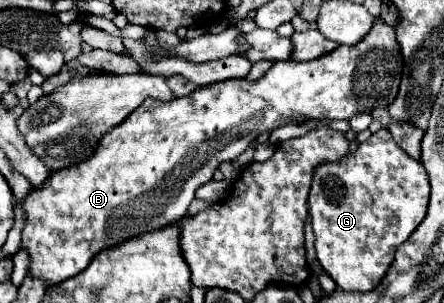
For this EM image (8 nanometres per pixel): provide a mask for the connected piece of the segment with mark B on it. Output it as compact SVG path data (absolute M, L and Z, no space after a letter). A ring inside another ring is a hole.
M380 17L374 21L374 29L370 29L370 33L358 43L358 45L340 45L336 47L332 53L328 53L326 57L320 57L316 61L306 61L306 63L298 63L298 61L276 61L268 73L264 77L260 77L256 83L248 83L246 79L232 79L232 81L222 81L222 83L210 83L206 87L200 87L196 89L194 93L186 95L186 97L178 97L178 99L172 99L172 101L156 101L156 99L146 99L134 113L130 113L130 117L120 123L118 127L114 127L110 133L106 133L106 137L102 137L102 141L98 143L96 151L92 153L90 159L78 163L78 165L72 165L72 167L66 167L66 169L58 169L58 171L52 171L50 173L50 181L46 181L46 185L42 185L42 189L32 189L30 195L24 199L24 227L22 227L22 243L20 247L28 253L30 257L30 263L28 263L28 275L30 277L36 277L36 279L44 279L48 287L60 283L60 281L66 281L74 275L78 275L80 271L84 271L88 267L88 263L92 261L94 255L98 255L102 249L106 247L112 247L112 245L118 245L120 241L128 241L130 237L136 237L138 233L146 233L146 231L154 231L154 229L160 229L160 227L166 227L174 221L180 221L186 213L188 213L188 205L192 203L194 195L196 195L196 189L200 185L204 185L206 181L212 179L214 175L214 169L224 163L224 161L232 161L234 157L238 157L254 139L256 135L260 133L266 133L266 131L272 131L274 127L280 127L284 123L304 123L308 119L350 119L352 115L356 113L364 113L364 111L372 111L372 109L378 109L380 105L382 107L388 107L396 93L398 93L398 85L400 85L400 79L402 79L402 53L398 49L398 41L396 41L396 33L394 33L394 27L386 25Z

